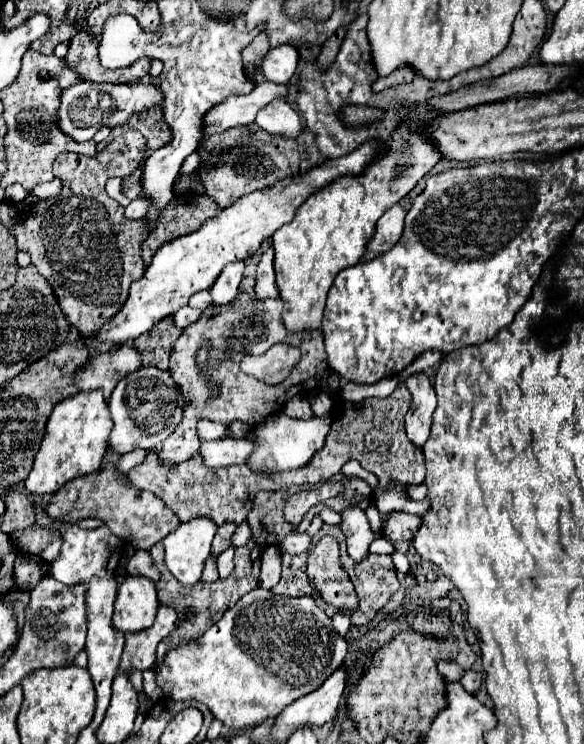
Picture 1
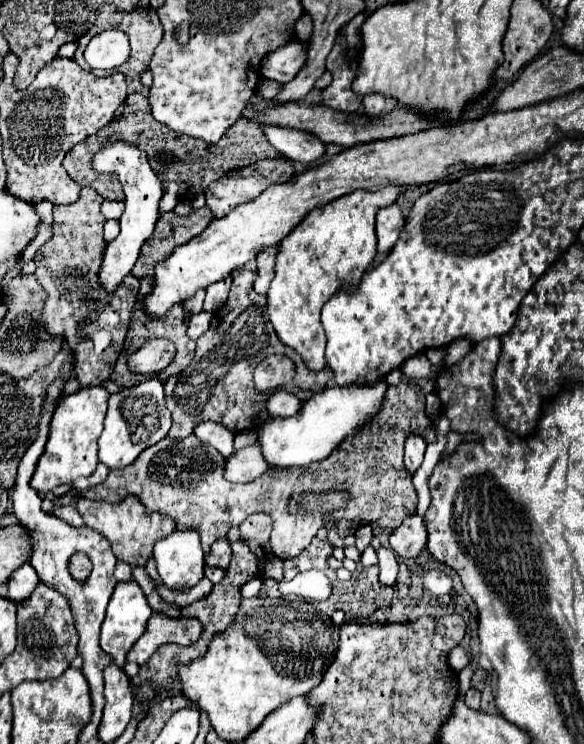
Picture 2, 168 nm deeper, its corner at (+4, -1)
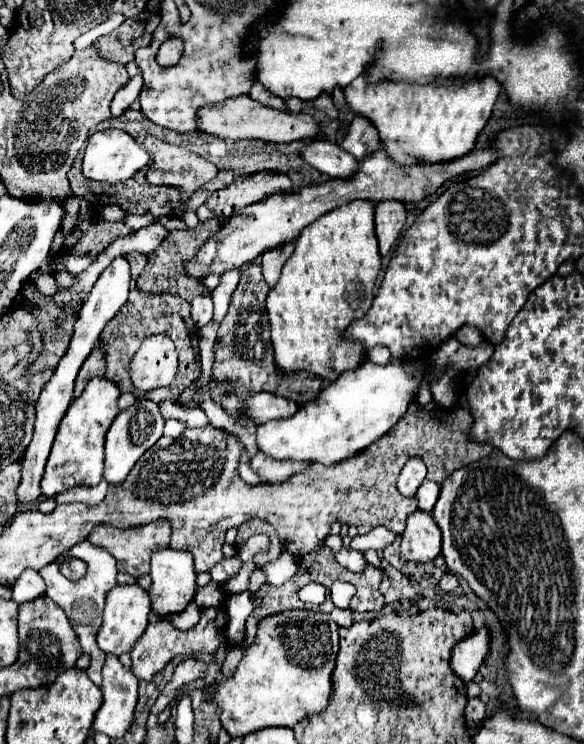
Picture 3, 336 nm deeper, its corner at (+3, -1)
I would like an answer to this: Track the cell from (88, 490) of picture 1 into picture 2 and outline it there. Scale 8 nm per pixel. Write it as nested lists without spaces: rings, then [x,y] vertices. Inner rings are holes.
[[[133,494],[117,504],[77,496],[75,506],[77,506],[79,514],[83,516],[85,524],[93,530],[99,530],[111,542],[111,548],[113,548],[113,554],[117,556],[117,560],[123,560],[131,566],[145,566],[147,558],[153,554],[155,542],[169,536],[171,532],[175,532],[175,522],[171,518],[167,518],[159,512],[147,510],[139,502],[139,498],[135,498]]]

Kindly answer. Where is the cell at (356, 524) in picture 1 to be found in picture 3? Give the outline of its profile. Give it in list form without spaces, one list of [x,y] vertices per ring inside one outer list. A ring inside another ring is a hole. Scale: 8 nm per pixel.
[[[376,526],[376,528],[370,530],[368,534],[356,536],[350,546],[352,546],[354,550],[368,550],[368,548],[372,548],[372,550],[384,550],[384,548],[390,546],[394,540],[396,540],[396,534],[394,534],[392,530],[388,530],[388,528],[384,528],[384,526]]]

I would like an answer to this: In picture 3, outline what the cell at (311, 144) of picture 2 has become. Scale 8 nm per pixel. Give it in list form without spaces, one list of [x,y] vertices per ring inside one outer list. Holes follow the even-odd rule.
[[[314,140],[308,144],[302,150],[302,158],[322,174],[336,180],[348,180],[358,170],[358,160],[352,158],[352,154],[326,140]]]

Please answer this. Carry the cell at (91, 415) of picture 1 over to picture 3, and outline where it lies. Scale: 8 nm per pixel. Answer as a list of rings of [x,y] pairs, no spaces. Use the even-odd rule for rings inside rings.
[[[92,378],[84,388],[82,396],[70,404],[58,426],[58,434],[42,478],[44,498],[54,498],[56,494],[74,486],[96,486],[102,480],[104,436],[120,412],[118,396],[120,390],[114,382],[110,382],[108,378]]]

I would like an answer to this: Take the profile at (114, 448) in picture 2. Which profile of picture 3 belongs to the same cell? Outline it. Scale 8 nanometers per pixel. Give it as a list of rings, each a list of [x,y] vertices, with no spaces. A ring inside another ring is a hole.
[[[138,400],[132,408],[122,410],[116,420],[112,422],[106,434],[106,466],[104,466],[104,480],[108,484],[120,484],[130,474],[138,458],[152,448],[164,430],[164,418],[160,416],[158,404],[152,400]]]

